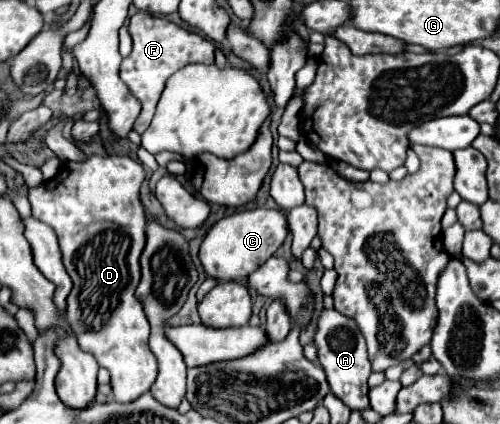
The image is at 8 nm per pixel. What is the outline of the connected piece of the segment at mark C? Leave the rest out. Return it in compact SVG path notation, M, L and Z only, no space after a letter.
M259 207L227 215L207 231L199 247L199 261L203 273L217 281L237 281L241 277L247 277L277 251L285 235L287 235L285 211L271 211Z

